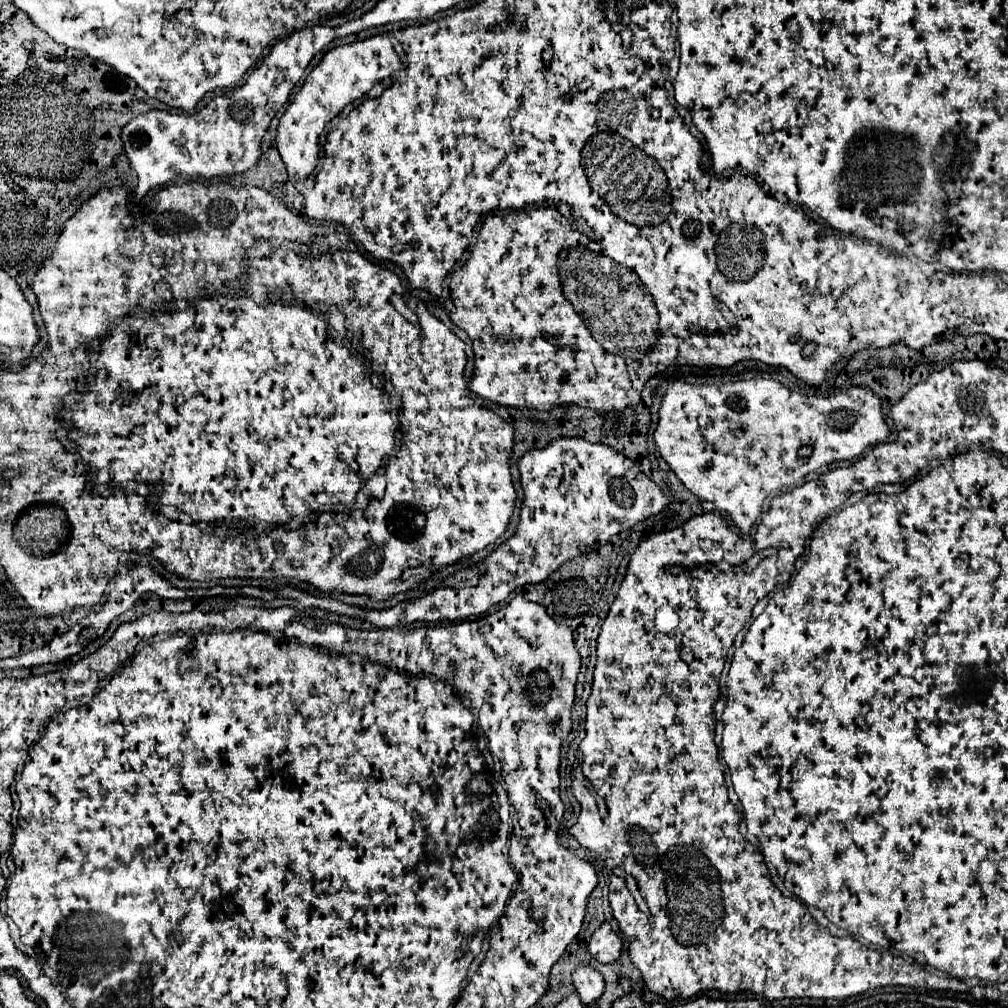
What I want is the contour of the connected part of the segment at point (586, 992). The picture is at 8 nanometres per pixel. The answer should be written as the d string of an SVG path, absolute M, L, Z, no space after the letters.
M578 965L578 969L572 973L572 981L584 1005L594 1003L604 991L604 977L590 965Z

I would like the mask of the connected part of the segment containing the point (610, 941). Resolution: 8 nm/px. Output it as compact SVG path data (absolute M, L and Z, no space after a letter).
M604 921L592 935L590 943L588 943L588 951L590 955L600 961L600 963L612 963L620 957L622 951L622 941L618 939L618 935L610 929L610 925Z

